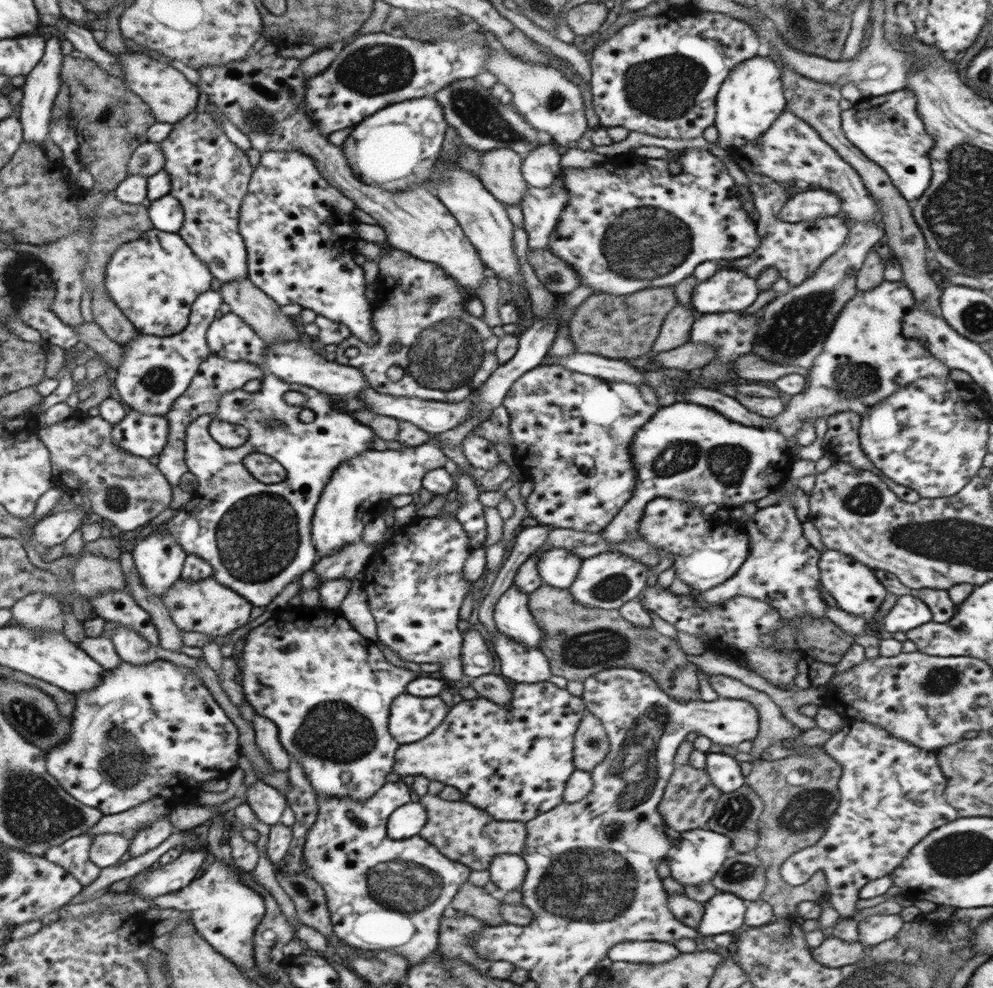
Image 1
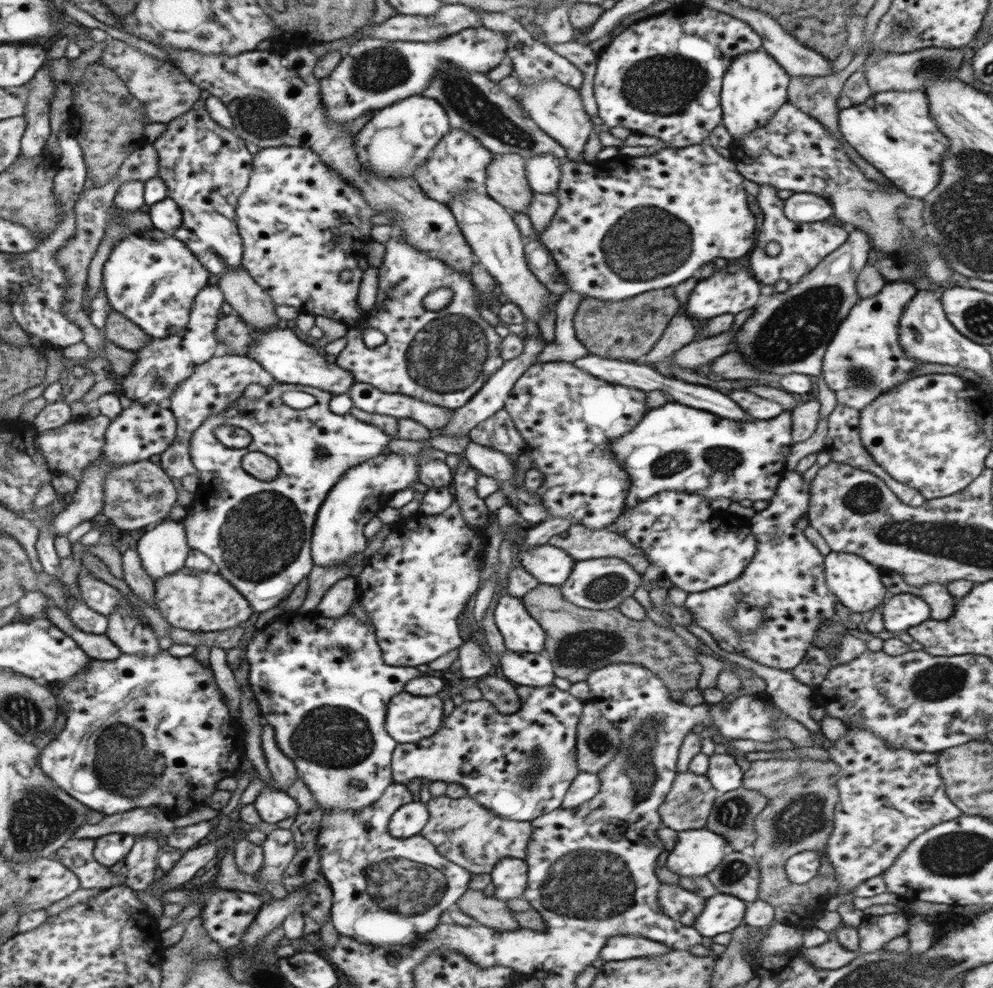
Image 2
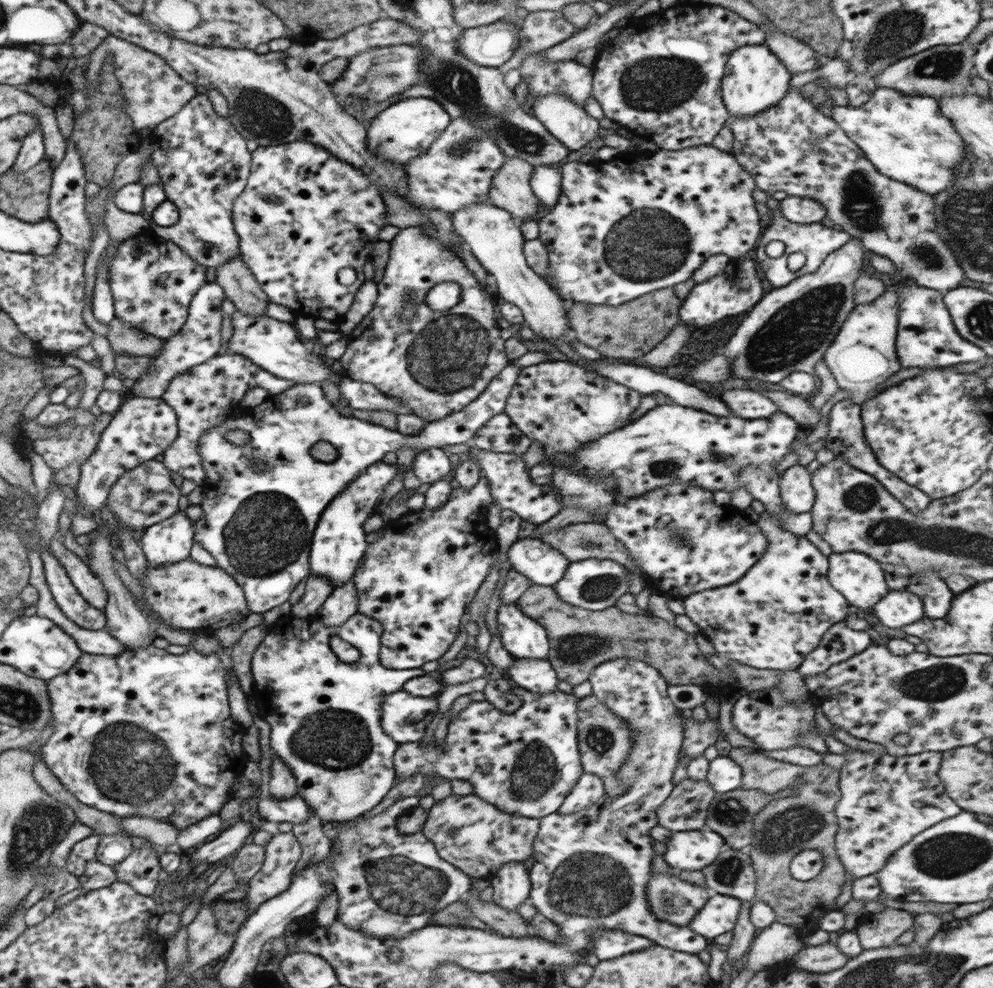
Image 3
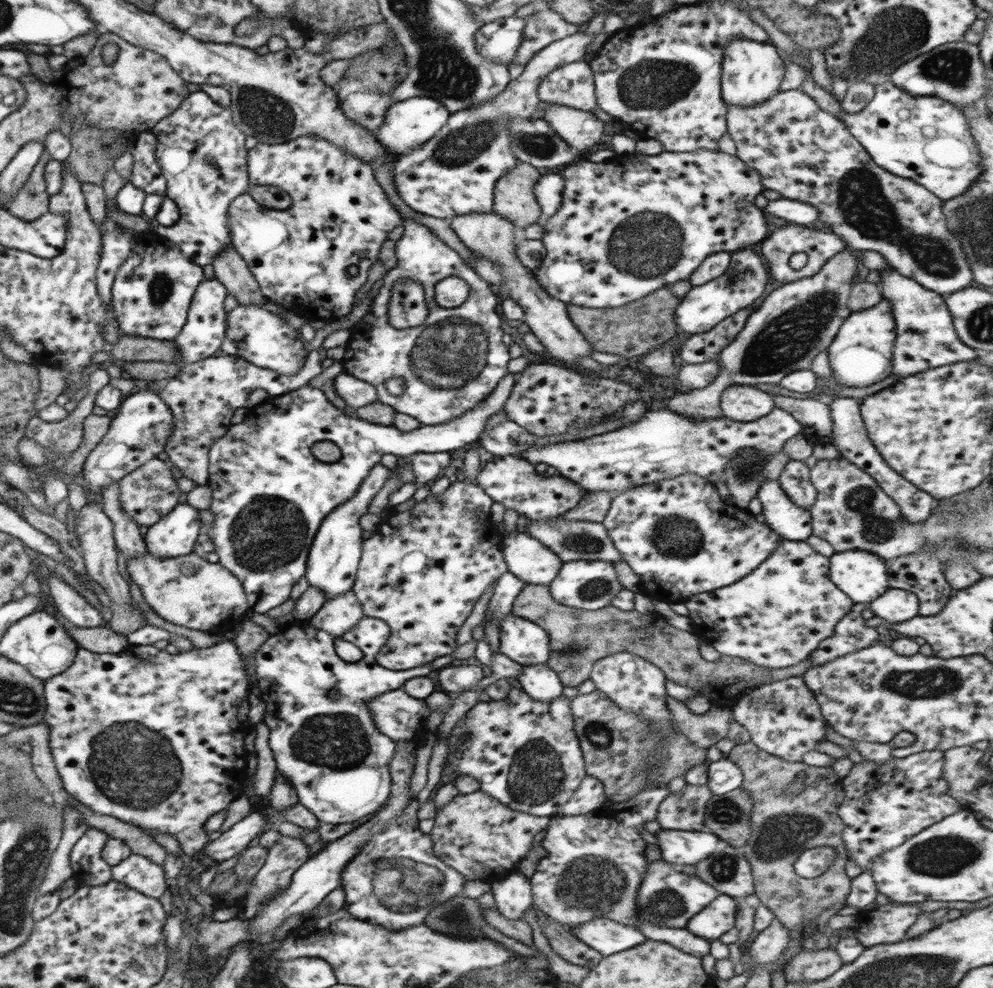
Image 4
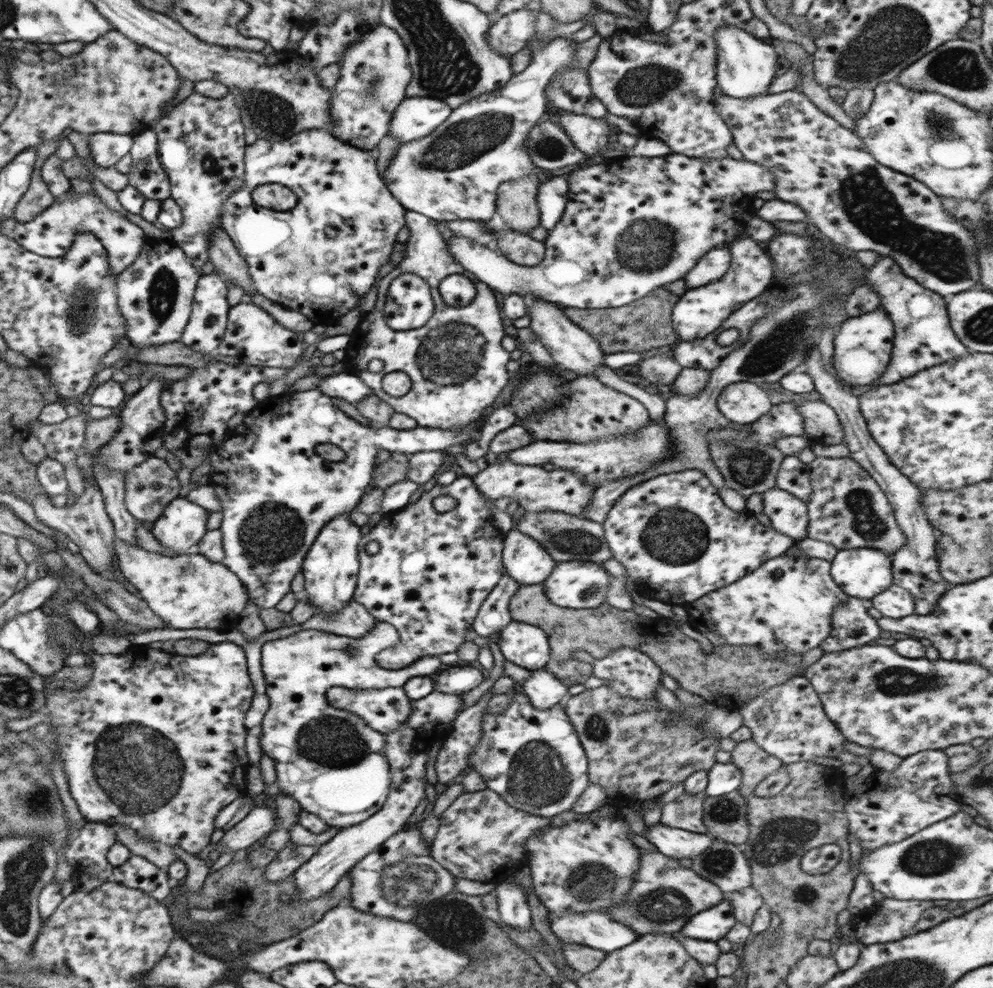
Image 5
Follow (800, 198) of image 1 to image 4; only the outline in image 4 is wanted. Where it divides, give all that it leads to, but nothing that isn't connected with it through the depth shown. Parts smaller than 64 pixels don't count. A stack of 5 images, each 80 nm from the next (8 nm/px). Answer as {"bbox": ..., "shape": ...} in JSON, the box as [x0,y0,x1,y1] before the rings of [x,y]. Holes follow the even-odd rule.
{"bbox":[766,197,820,226],"shape":[[[782,197],[769,201],[766,212],[770,212],[778,218],[784,218],[789,223],[807,226],[816,224],[820,216],[820,209],[814,208],[808,203]]]}

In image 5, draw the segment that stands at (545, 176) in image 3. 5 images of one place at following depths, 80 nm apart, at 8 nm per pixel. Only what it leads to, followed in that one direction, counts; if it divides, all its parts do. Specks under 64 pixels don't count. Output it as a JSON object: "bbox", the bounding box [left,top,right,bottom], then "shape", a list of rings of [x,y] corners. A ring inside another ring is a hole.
{"bbox":[537,176,567,230],"shape":[[[553,176],[540,183],[537,203],[540,211],[540,225],[546,230],[552,230],[565,211],[567,192],[567,179],[562,176]]]}

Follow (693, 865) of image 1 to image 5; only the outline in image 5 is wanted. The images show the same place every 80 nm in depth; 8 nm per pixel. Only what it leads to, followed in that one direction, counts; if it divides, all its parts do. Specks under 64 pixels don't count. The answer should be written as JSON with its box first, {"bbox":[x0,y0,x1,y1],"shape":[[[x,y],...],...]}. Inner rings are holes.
{"bbox":[646,822,714,861],"shape":[[[661,822],[647,828],[646,839],[656,847],[662,855],[680,861],[680,859],[696,859],[704,851],[712,847],[714,836],[700,834],[680,828],[672,828]]]}

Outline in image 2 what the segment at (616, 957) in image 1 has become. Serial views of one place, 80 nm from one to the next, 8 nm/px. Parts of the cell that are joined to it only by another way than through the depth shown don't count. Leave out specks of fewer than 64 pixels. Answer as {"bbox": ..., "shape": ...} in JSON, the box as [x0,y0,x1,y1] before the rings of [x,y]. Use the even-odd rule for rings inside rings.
{"bbox":[599,936,671,962],"shape":[[[613,936],[603,946],[599,958],[604,962],[644,958],[645,956],[662,956],[671,946],[648,938],[632,936]]]}

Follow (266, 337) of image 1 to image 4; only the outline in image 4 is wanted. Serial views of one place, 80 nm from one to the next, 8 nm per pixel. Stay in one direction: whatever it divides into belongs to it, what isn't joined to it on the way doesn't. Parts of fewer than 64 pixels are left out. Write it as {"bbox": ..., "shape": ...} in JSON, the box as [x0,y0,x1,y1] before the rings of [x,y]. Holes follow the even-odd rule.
{"bbox":[212,246,266,306],"shape":[[[234,246],[220,251],[212,266],[216,274],[215,279],[226,287],[227,295],[234,296],[241,306],[263,306],[266,299],[261,294],[248,264],[240,257]]]}

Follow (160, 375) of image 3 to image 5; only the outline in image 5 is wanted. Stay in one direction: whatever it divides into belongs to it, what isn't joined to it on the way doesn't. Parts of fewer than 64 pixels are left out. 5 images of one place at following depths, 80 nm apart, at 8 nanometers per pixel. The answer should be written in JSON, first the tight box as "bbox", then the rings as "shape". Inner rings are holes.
{"bbox":[179,274,231,354],"shape":[[[218,274],[201,276],[193,297],[192,316],[190,316],[190,321],[179,338],[184,346],[189,346],[192,350],[204,354],[216,353],[224,336],[227,327],[227,315],[231,308],[227,301],[227,293],[226,281]]]}

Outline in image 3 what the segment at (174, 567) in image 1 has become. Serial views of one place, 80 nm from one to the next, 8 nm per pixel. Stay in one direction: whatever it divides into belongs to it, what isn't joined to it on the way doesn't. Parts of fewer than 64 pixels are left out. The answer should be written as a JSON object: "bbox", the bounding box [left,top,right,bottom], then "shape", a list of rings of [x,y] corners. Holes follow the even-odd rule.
{"bbox":[140,510,195,566],"shape":[[[178,510],[178,513],[167,520],[147,527],[140,543],[147,560],[147,566],[164,566],[165,564],[176,564],[189,558],[192,545],[195,543],[193,540],[194,523],[187,517],[186,512]]]}

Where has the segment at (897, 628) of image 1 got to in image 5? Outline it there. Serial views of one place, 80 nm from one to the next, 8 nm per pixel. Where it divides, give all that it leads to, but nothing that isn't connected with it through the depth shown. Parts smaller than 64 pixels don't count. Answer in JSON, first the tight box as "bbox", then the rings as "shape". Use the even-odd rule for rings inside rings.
{"bbox":[871,585,915,619],"shape":[[[890,585],[871,601],[873,607],[886,618],[900,619],[915,614],[914,597],[908,590],[898,585]]]}

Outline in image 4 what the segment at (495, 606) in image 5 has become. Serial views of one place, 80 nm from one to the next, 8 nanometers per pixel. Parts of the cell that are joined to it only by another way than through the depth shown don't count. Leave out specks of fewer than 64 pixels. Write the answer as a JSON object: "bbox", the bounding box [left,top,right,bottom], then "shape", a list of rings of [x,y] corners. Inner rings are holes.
{"bbox":[480,571,526,628],"shape":[[[510,571],[502,574],[497,580],[494,594],[488,603],[486,620],[480,626],[484,628],[486,621],[490,622],[492,618],[498,620],[497,623],[499,624],[501,618],[511,612],[516,597],[526,585],[524,581],[521,581]]]}

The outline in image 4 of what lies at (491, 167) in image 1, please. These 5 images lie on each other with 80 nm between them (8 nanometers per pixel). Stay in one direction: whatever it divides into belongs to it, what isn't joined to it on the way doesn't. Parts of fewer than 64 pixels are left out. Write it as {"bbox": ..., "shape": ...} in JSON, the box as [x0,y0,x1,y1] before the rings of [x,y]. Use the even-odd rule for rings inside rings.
{"bbox":[493,163,543,229],"shape":[[[516,163],[511,173],[503,174],[495,184],[493,211],[506,217],[516,227],[526,229],[542,214],[534,185],[543,171],[531,164]]]}

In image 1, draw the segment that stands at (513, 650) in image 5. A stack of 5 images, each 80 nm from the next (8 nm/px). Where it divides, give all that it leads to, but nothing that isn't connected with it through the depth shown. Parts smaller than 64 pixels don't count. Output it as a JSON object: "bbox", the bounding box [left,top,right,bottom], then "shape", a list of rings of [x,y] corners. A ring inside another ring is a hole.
{"bbox":[493,585,543,648],"shape":[[[510,585],[495,604],[493,619],[501,633],[526,646],[539,648],[543,630],[529,608],[529,593]]]}

